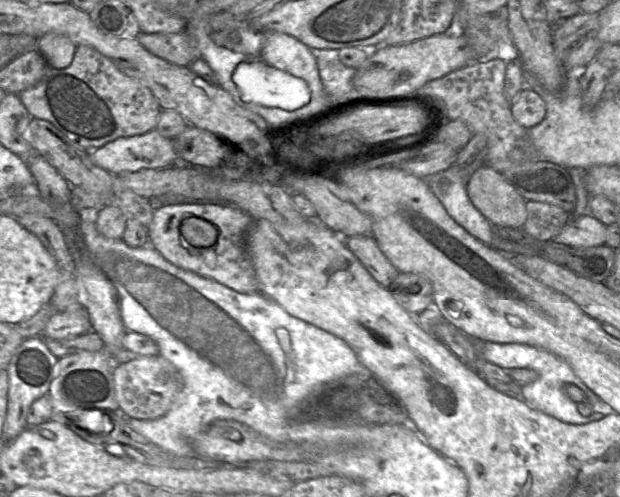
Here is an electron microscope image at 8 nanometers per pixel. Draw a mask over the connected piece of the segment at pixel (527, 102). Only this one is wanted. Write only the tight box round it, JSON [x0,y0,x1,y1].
[511,88,546,128]

